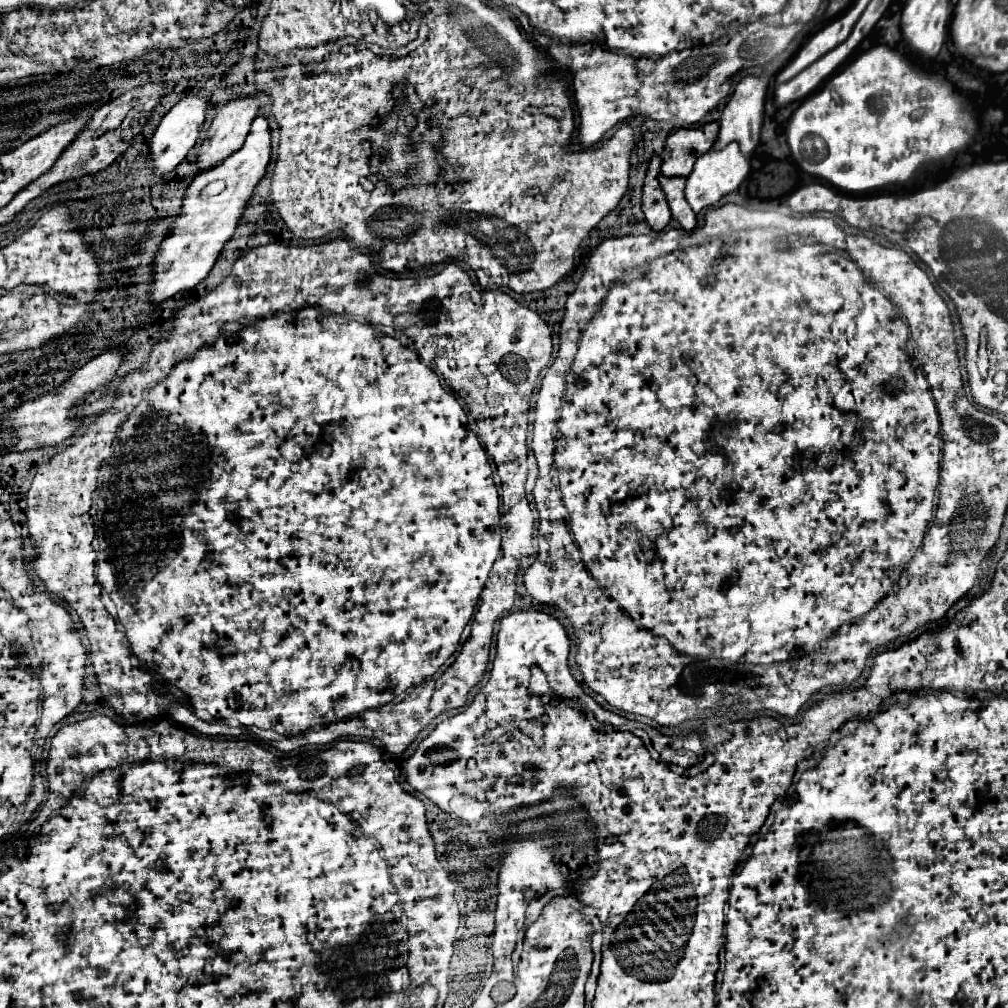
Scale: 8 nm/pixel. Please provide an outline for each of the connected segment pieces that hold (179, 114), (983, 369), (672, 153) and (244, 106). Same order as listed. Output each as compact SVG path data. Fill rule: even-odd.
M186 93L160 121L152 141L150 141L150 153L154 159L154 169L160 177L166 177L178 163L184 161L188 151L196 145L196 139L200 135L200 127L204 123L206 111L208 111L210 101L206 97L200 97L198 93Z
M984 327L978 335L978 353L976 353L976 367L980 371L980 375L986 379L988 377L988 369L990 369L990 357L988 357L988 329Z
M706 123L696 129L678 129L666 141L662 153L662 173L668 177L690 175L694 161L712 149L718 137L718 123Z
M256 95L236 97L218 109L198 153L198 171L218 165L230 153L242 147L258 109L260 105Z

